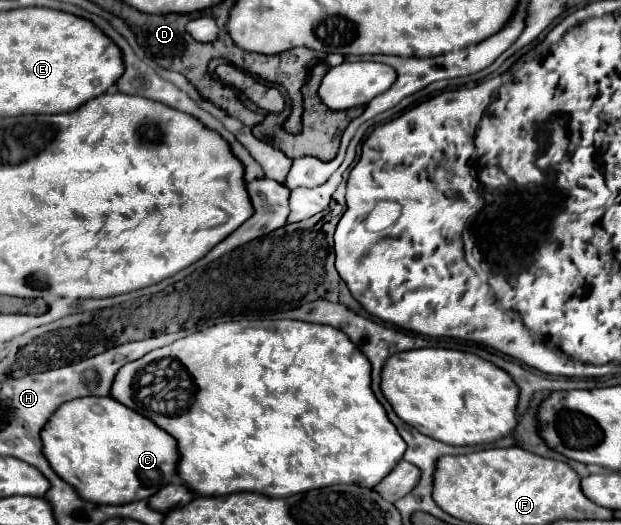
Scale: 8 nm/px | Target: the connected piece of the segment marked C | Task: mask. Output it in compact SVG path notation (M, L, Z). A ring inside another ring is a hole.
M111 396L105 398L77 398L59 406L59 410L49 418L43 432L43 454L49 460L51 468L69 482L83 500L95 504L129 504L153 496L163 486L171 484L177 476L179 448L177 440L169 436L163 428L157 428L145 416L133 412Z

